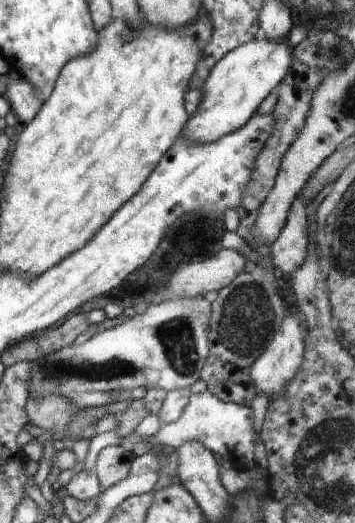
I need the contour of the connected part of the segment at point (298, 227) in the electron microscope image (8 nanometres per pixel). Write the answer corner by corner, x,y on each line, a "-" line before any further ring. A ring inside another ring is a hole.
301,195
292,203
280,236
270,245
273,265
291,275
307,259
310,234
305,214
306,205

